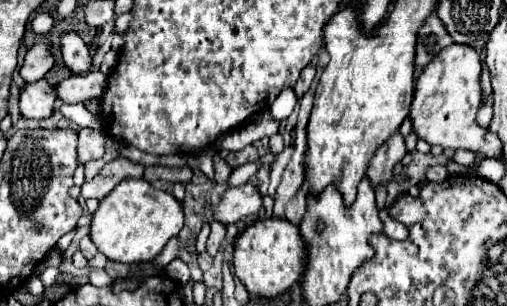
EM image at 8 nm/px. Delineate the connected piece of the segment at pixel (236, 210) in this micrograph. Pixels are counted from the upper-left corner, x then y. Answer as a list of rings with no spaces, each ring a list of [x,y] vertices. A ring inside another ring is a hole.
[[[246,183],[240,187],[226,189],[222,193],[220,205],[214,213],[214,219],[222,221],[224,225],[236,223],[242,217],[256,215],[262,209],[262,195],[254,183]]]

